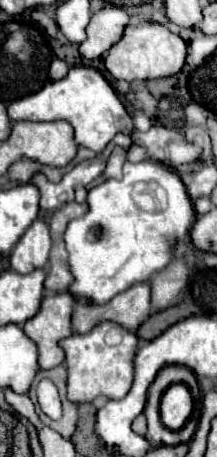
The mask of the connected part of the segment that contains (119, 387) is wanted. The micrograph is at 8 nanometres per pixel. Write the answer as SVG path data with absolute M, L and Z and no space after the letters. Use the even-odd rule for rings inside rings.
M104 321L96 325L90 333L86 335L70 335L64 341L60 341L60 347L66 353L66 369L68 369L68 399L72 403L88 403L94 401L96 397L104 395L108 399L122 399L128 389L132 387L132 373L134 373L134 355L138 349L138 337L136 333ZM114 329L118 331L118 341L110 345L106 341L108 331Z

